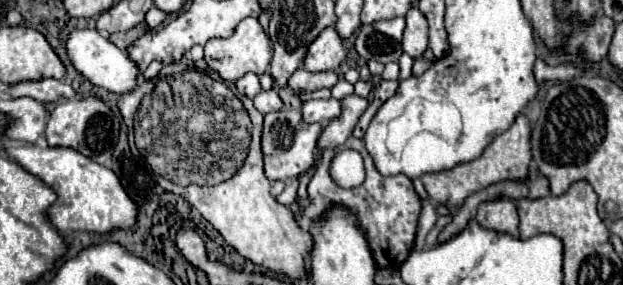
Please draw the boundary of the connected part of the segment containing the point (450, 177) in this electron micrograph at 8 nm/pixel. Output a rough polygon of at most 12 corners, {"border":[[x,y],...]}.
{"border":[[520,114],[476,160],[422,184],[452,210],[500,180],[528,176],[530,124]]}

